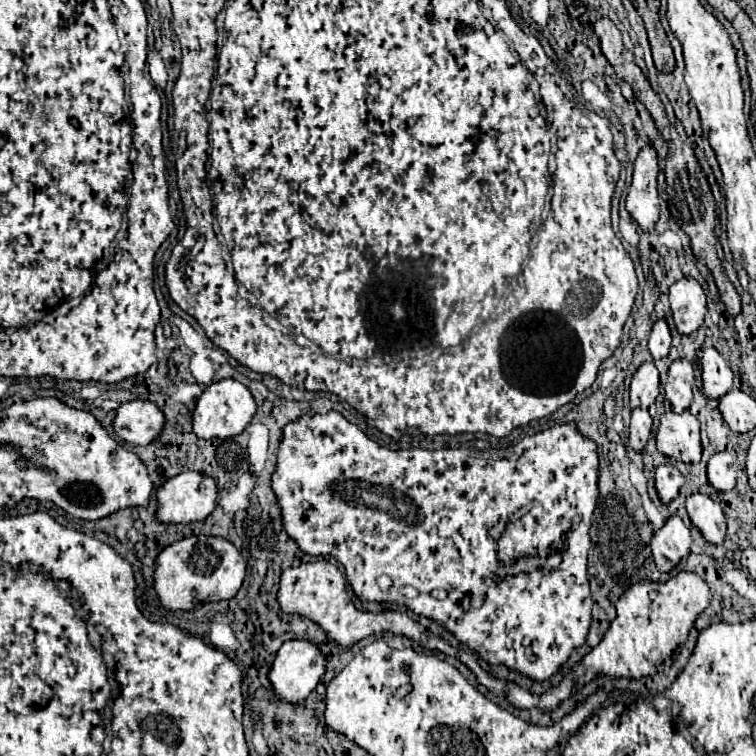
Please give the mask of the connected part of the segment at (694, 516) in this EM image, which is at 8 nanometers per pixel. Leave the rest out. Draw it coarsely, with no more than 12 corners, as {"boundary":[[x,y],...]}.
{"boundary":[[706,494],[686,498],[692,524],[710,544],[722,544],[726,516]]}

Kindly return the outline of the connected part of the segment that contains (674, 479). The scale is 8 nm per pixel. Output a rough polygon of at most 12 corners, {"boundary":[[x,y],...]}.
{"boundary":[[672,464],[654,470],[664,504],[678,496],[684,476]]}

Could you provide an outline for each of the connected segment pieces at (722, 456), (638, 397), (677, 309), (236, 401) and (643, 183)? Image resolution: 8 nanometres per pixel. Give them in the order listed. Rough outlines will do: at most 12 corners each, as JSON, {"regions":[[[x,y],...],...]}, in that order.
{"regions":[[[728,452],[708,460],[708,482],[718,492],[736,486],[736,466]],[[654,364],[632,376],[630,408],[650,408],[660,392]],[[688,276],[672,284],[670,308],[682,336],[704,324],[706,294]],[[236,380],[206,386],[192,412],[202,440],[238,436],[256,404]],[[644,146],[626,196],[632,220],[650,232],[660,214],[658,160]]]}

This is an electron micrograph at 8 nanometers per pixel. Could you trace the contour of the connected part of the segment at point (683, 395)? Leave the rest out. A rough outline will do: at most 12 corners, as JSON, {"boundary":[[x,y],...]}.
{"boundary":[[688,360],[672,362],[664,396],[674,412],[692,404],[694,372]]}

